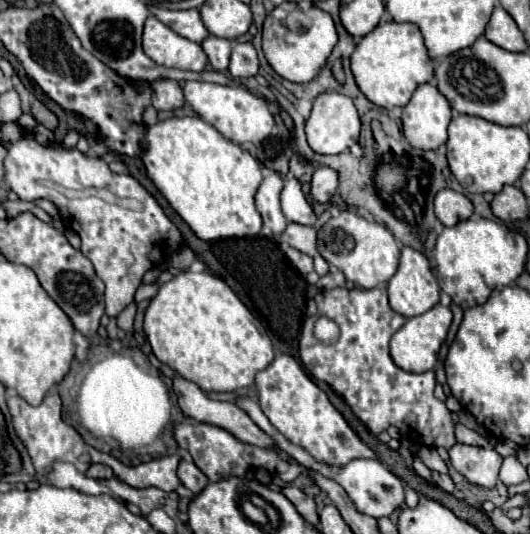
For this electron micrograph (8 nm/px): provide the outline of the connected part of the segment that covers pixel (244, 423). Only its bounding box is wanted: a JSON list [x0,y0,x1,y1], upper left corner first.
[173,377,275,447]

